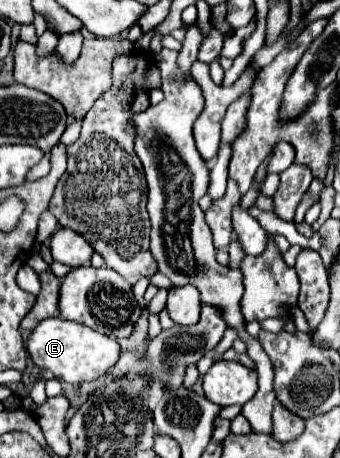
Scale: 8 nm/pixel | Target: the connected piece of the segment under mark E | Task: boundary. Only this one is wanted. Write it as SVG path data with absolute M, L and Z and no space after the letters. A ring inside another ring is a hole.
M53 316L49 320L39 322L29 338L27 338L27 352L31 362L45 372L51 372L57 380L69 382L69 384L81 384L91 382L103 376L121 356L121 348L115 338L101 336L99 332L81 326L79 322L69 322L65 318Z

